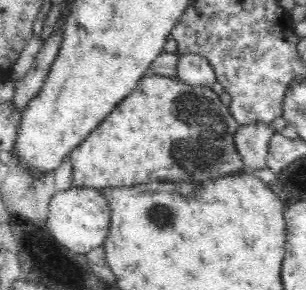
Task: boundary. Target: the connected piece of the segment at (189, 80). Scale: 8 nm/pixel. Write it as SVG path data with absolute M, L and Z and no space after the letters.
M198 53L178 54L176 70L177 77L185 84L211 88L216 83L215 72L209 60Z

